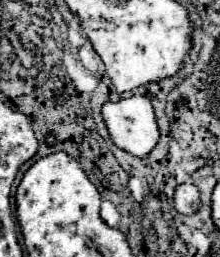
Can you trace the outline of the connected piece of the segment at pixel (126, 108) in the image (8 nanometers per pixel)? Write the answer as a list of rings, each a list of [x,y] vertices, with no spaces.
[[[133,95],[115,103],[107,101],[103,105],[103,119],[111,141],[135,157],[145,157],[159,141],[153,107],[145,95]]]

